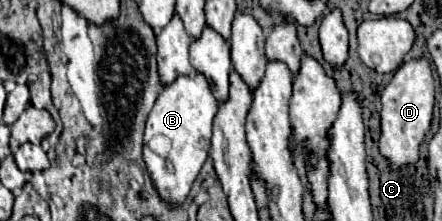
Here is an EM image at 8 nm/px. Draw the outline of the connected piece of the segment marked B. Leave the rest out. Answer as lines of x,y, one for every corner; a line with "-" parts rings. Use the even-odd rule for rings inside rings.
203,73
179,75
173,83
165,85
161,95
155,101
155,107
149,113
145,127
145,145
143,157
151,179
163,199
177,205
195,181
201,171
201,165
207,159
211,145
211,127
217,113
217,99
211,93
211,85

